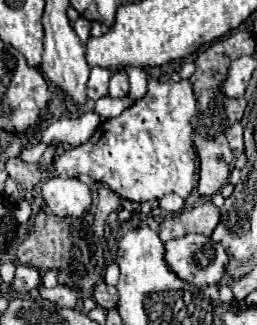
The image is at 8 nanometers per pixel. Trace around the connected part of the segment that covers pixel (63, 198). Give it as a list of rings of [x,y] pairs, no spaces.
[[[60,176],[46,178],[42,184],[42,196],[56,216],[78,218],[92,204],[90,188],[78,178],[60,178]]]

